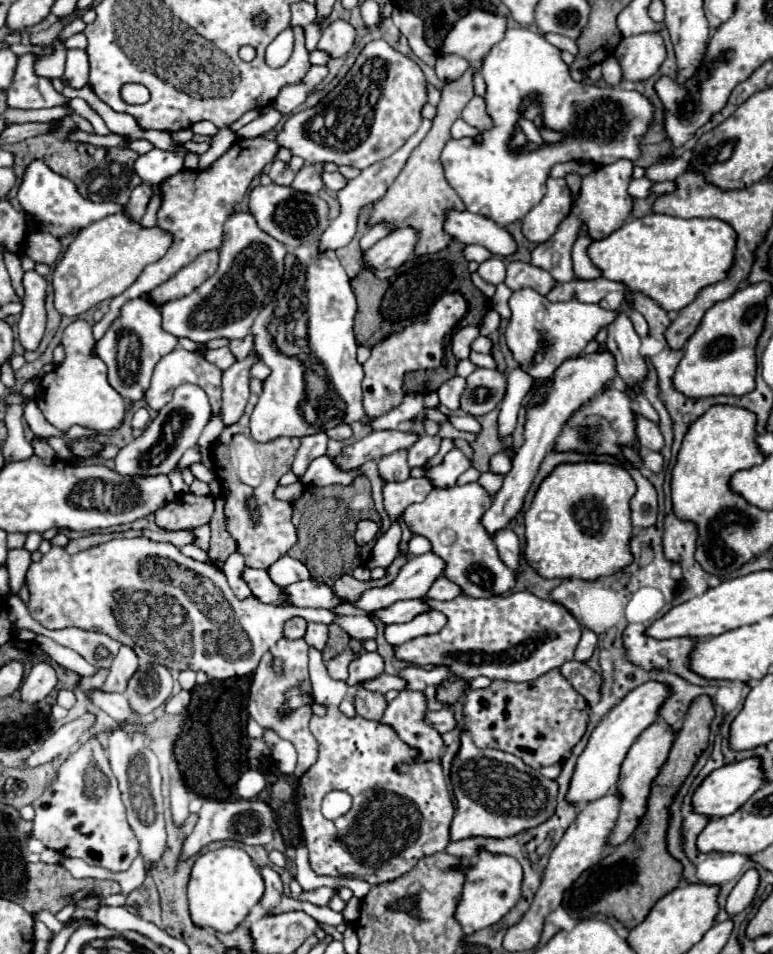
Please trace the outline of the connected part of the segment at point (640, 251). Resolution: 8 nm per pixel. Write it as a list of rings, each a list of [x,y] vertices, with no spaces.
[[[649,214],[625,222],[607,238],[593,240],[587,256],[607,280],[625,284],[627,290],[653,298],[665,312],[679,312],[691,304],[697,292],[727,276],[733,266],[737,234],[733,228],[715,218],[675,218]]]

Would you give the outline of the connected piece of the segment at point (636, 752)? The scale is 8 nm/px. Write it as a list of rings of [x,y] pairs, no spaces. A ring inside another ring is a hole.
[[[653,722],[647,730],[641,732],[641,736],[629,748],[629,752],[627,752],[623,764],[621,764],[621,774],[619,774],[619,782],[617,782],[617,792],[621,794],[621,808],[619,808],[617,824],[615,824],[615,828],[613,828],[613,832],[609,834],[609,840],[607,840],[609,846],[623,844],[633,834],[633,830],[637,828],[641,816],[647,810],[647,798],[649,798],[649,792],[651,792],[651,784],[653,784],[655,776],[659,774],[659,768],[667,760],[673,738],[675,738],[675,734],[671,732],[671,728],[667,724]]]

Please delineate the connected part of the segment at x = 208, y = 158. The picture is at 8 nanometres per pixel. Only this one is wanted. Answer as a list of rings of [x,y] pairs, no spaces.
[[[229,126],[221,128],[221,130],[211,138],[209,150],[207,150],[205,154],[201,154],[199,168],[201,168],[201,170],[203,170],[203,168],[209,168],[209,166],[211,166],[235,140],[237,140],[237,136],[235,136],[235,132],[233,132]]]

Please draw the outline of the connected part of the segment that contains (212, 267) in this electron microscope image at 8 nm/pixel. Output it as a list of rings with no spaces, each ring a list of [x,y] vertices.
[[[219,250],[201,252],[201,256],[197,256],[197,260],[189,262],[175,276],[171,276],[165,284],[153,288],[153,292],[147,292],[147,298],[155,306],[163,306],[171,300],[187,296],[191,290],[199,288],[209,276],[215,274],[217,262],[219,262]]]

